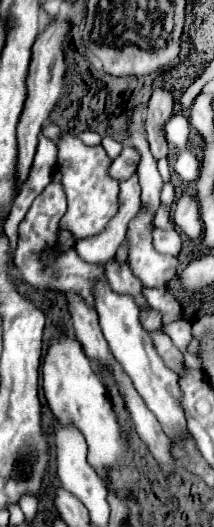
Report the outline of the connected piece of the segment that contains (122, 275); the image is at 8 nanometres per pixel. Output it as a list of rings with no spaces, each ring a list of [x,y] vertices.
[[[108,260],[106,272],[108,272],[108,284],[110,284],[110,288],[114,292],[132,296],[134,302],[136,302],[136,306],[140,310],[148,310],[150,308],[148,302],[146,302],[146,298],[144,298],[144,294],[142,294],[140,280],[136,280],[136,276],[132,274],[132,270],[126,264],[118,266],[118,264],[114,264],[114,260]]]

